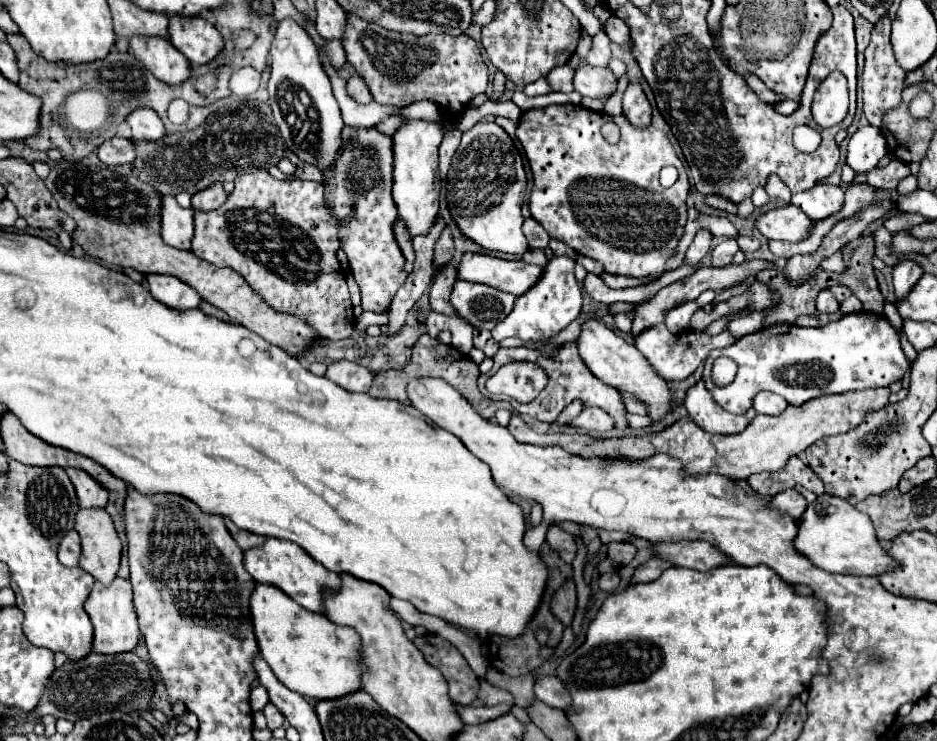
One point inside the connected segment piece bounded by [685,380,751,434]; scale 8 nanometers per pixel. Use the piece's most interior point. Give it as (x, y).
(706, 414)

